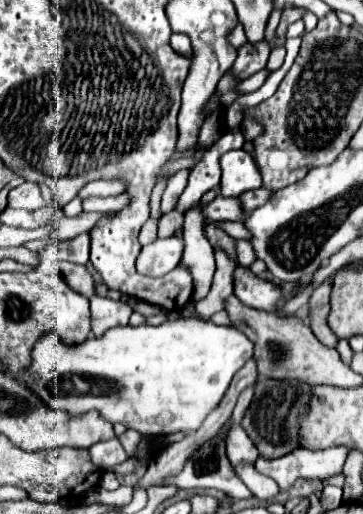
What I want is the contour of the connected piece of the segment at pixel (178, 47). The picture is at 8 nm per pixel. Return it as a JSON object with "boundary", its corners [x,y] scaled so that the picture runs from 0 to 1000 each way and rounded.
{"boundary":[[[474,66],[468,89],[474,89],[490,105],[518,105],[518,101],[529,101],[523,78],[518,78],[518,70],[507,70],[507,66]]]}

